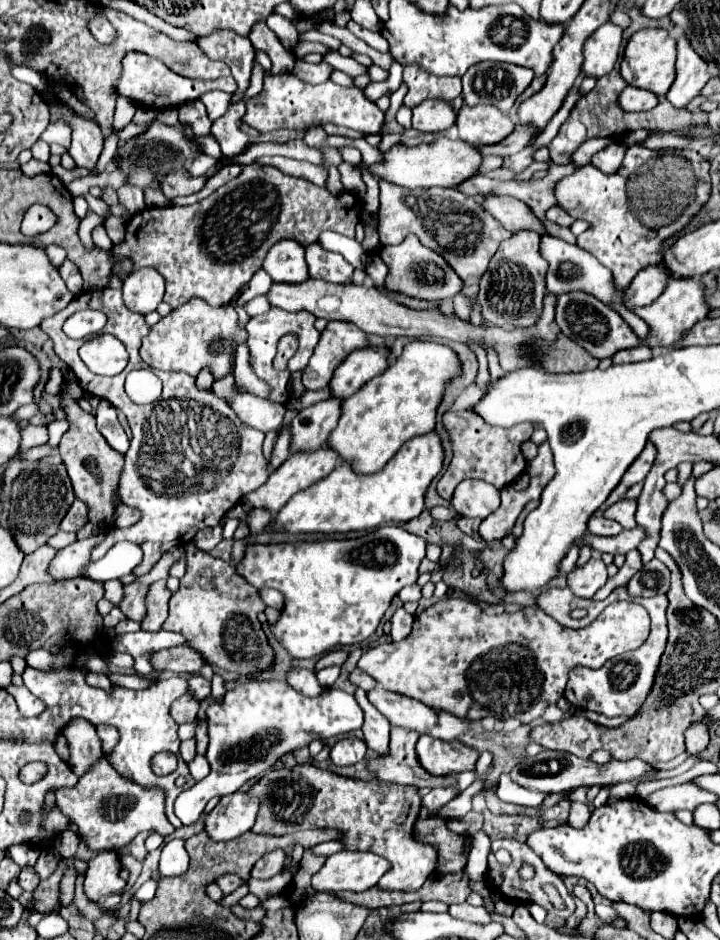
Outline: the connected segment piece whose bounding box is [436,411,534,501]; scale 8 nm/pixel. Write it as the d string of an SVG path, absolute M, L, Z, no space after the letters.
M448 411L444 413L442 423L452 441L452 453L454 453L448 469L444 471L444 475L436 485L436 491L442 499L450 501L456 485L464 479L482 479L486 483L492 483L496 489L502 489L524 473L526 459L520 451L520 445L532 437L534 425L516 425L516 429L500 429L484 423L482 417L476 415L474 411L458 411L458 413Z

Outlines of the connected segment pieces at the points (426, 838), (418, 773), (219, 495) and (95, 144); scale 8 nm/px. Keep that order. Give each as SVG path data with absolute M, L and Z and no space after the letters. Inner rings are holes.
M430 817L420 819L416 823L416 839L420 843L432 845L438 851L436 871L440 873L458 873L466 867L468 851L470 851L470 839L452 833L446 827L446 819L442 817Z
M392 727L390 753L388 757L378 757L370 761L370 771L376 773L380 781L392 781L400 785L416 787L452 787L454 777L438 777L428 771L418 761L416 741L420 733L408 731L404 727Z
M108 287L84 291L76 299L72 299L68 307L44 319L40 327L50 335L56 355L74 371L80 387L88 395L98 395L100 399L108 399L112 405L124 411L132 429L130 449L124 455L126 463L120 475L120 495L122 495L122 503L140 509L142 517L138 523L130 527L108 525L104 541L92 547L90 551L92 561L98 561L100 557L104 557L104 553L116 541L132 541L140 545L144 553L142 562L134 569L133 574L136 577L145 575L162 557L164 551L176 545L186 545L188 541L194 539L200 527L204 529L204 527L218 525L220 517L228 509L232 509L244 493L258 489L268 479L266 459L262 457L264 433L244 425L230 409L230 405L218 399L212 391L198 391L190 375L156 371L156 375L164 383L164 389L160 399L152 405L136 405L126 395L124 391L126 375L132 369L146 369L144 361L138 355L138 349L140 349L142 337L148 333L150 327L146 325L142 315L132 313L124 305L122 291L114 291ZM88 307L98 309L108 317L103 332L114 333L128 349L130 361L120 375L100 377L90 369L86 369L86 365L78 355L78 349L83 345L84 340L70 339L62 331L64 321L72 313ZM154 421L156 423L166 421L166 425L150 425Z
M48 99L46 105L50 109L52 121L62 119L72 129L72 147L68 149L68 153L74 159L74 163L78 167L86 167L86 169L94 171L98 155L104 145L104 135L102 135L98 123L94 123L92 119L80 117L60 99Z

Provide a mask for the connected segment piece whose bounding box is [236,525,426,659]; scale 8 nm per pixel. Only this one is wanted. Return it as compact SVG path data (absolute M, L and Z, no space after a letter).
M384 525L384 527L376 529L374 533L368 533L368 535L358 537L358 539L318 541L318 543L250 545L250 547L246 549L244 559L236 565L236 571L238 571L244 579L248 579L250 585L254 585L254 587L272 587L272 589L278 589L280 593L284 593L284 609L282 609L282 615L280 615L278 623L272 625L272 631L274 631L274 635L278 637L278 641L280 641L280 643L282 643L282 645L284 645L296 659L308 659L308 657L316 657L316 655L320 655L320 653L326 651L326 649L332 649L332 647L338 647L338 645L352 645L352 643L360 643L360 641L368 639L368 637L376 631L376 627L378 627L380 619L384 617L386 609L390 607L394 595L396 595L402 587L416 583L416 579L418 579L418 567L420 567L420 563L422 563L424 557L426 557L426 539L424 539L424 537L420 537L420 535L416 535L416 533L410 533L410 531L406 531L406 529L398 527L398 525Z

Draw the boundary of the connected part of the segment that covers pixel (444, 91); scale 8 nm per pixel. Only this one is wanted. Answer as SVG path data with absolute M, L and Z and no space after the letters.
M416 65L404 66L402 80L408 87L403 103L409 108L432 97L452 101L462 93L460 77L436 77Z

